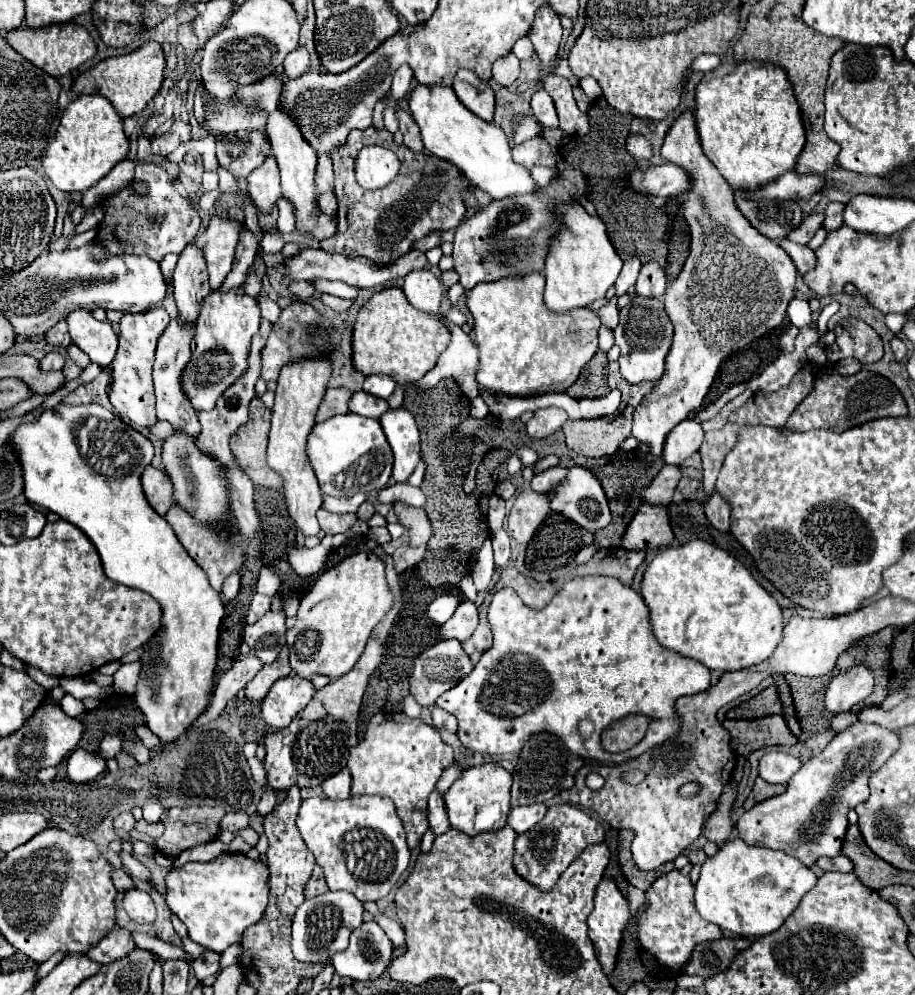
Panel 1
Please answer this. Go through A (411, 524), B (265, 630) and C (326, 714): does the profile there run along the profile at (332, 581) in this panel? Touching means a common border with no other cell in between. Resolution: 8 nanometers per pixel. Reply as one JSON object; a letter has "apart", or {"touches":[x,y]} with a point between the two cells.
{"A":"apart","B":{"touches":[284,637]},"C":{"touches":[355,664]}}

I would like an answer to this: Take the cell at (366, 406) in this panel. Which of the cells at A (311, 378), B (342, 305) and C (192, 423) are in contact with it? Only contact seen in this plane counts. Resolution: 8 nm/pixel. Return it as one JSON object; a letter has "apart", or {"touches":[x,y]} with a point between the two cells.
{"A":"apart","B":"apart","C":"apart"}

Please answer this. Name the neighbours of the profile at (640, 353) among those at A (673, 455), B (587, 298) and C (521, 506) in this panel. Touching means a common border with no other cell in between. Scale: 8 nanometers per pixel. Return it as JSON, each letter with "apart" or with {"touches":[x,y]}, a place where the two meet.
{"A":"apart","B":"apart","C":"apart"}

